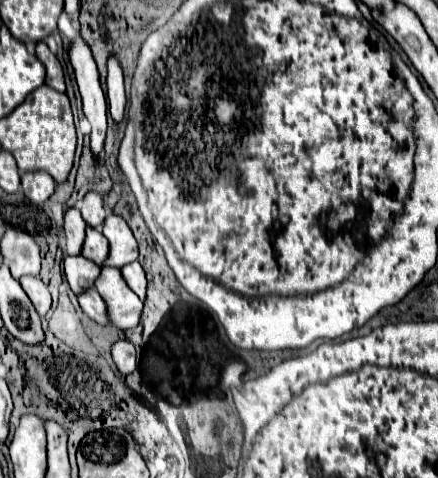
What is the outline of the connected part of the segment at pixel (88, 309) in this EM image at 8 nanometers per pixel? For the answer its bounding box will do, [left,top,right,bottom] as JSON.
[77,288,107,324]

